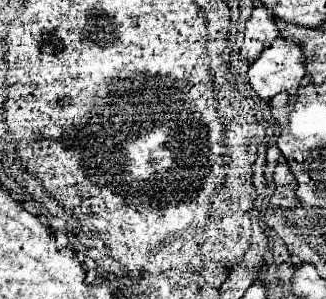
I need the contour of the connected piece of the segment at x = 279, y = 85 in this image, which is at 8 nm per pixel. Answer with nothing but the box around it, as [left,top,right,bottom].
[248,38,306,102]

